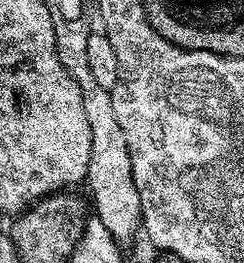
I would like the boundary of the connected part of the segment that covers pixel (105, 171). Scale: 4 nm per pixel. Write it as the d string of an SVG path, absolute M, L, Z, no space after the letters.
M83 18L68 20L67 24L61 20L61 24L53 24L53 32L55 33L55 55L57 60L61 60L65 72L69 72L69 76L73 76L73 80L77 80L77 84L81 88L81 100L85 104L85 117L89 119L89 136L93 140L93 148L89 148L89 172L85 179L85 187L87 186L88 190L86 190L86 193L93 203L93 214L100 218L114 238L124 240L124 238L132 237L131 239L134 239L136 237L134 234L140 233L141 230L141 219L145 214L145 203L137 192L137 184L133 184L129 147L125 144L125 132L121 132L121 123L117 120L117 112L113 112L111 92L101 88L101 84L97 84L97 80L93 80L91 69L89 69L85 53L89 27L85 23L86 21Z

